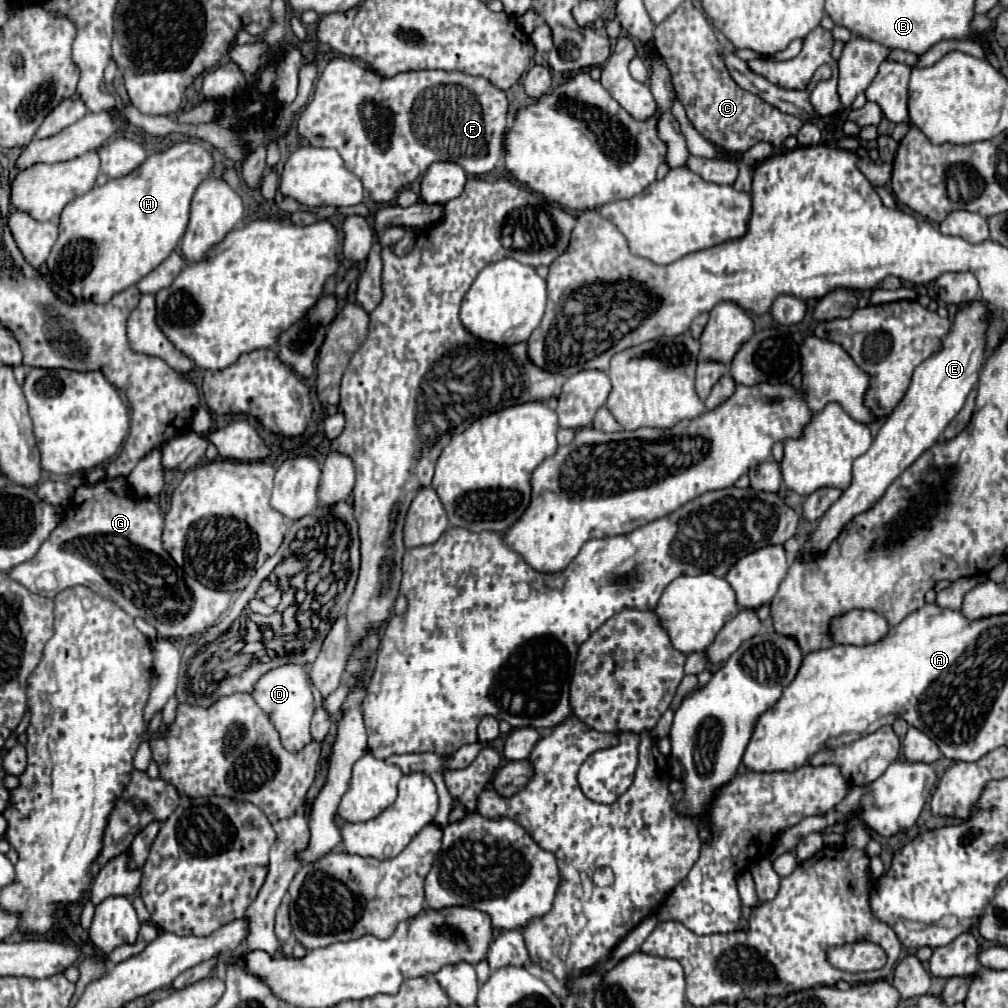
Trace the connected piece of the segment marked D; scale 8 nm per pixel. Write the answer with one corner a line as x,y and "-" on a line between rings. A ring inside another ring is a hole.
286,664
286,666
270,670
256,682
252,696
256,704
270,716
270,722
278,730
286,750
298,752
312,740
310,718
314,712
314,700
312,700
312,690
310,690
310,684
302,666

